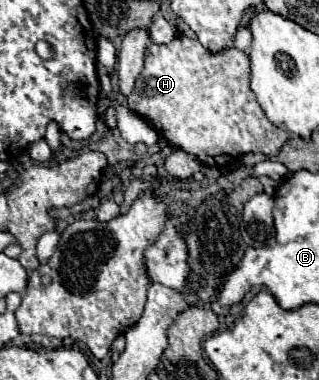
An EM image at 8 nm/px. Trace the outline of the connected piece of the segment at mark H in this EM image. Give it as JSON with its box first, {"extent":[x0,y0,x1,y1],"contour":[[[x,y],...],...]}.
{"extent":[134,35,288,167],"contour":[[[184,35],[168,45],[150,43],[144,69],[134,85],[134,111],[156,125],[172,147],[198,157],[206,167],[224,167],[244,153],[276,157],[288,141],[288,133],[266,119],[246,87],[248,69],[248,55],[238,49],[210,53],[198,39]]]}

